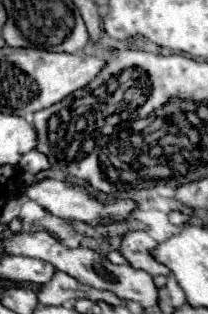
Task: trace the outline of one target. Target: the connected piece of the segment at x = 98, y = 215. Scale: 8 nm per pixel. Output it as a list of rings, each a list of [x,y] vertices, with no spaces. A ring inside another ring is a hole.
[[[54,178],[28,186],[26,196],[30,200],[38,202],[42,208],[46,208],[54,216],[60,216],[60,218],[66,218],[66,220],[82,220],[82,222],[88,222],[88,224],[108,222],[110,218],[104,218],[102,214],[112,214],[114,218],[126,218],[134,210],[134,202],[130,202],[130,200],[114,200],[114,202],[108,202],[108,204],[100,204],[94,198],[90,198],[90,194],[84,188],[74,186],[72,182],[54,180]]]

